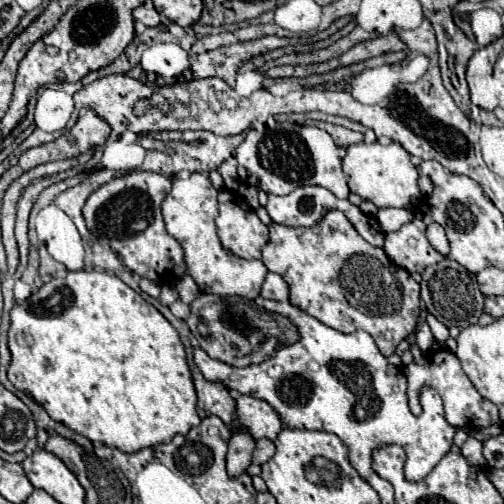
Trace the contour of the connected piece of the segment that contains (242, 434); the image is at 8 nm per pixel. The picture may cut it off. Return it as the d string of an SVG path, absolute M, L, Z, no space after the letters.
M238 426L232 432L232 438L228 442L228 454L226 454L226 470L228 470L230 478L236 478L246 472L246 468L252 462L254 446L256 446L256 442L244 426Z

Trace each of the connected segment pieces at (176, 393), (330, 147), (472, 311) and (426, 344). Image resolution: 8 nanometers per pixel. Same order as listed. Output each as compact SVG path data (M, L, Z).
M78 270L66 272L64 278L52 278L26 302L12 308L8 348L12 352L8 380L32 396L52 420L70 426L92 442L136 452L170 442L176 434L200 424L196 390L176 328L114 274Z
M280 122L264 132L250 130L246 140L236 150L236 162L240 180L268 194L288 194L304 184L324 186L338 198L348 198L350 194L348 176L342 172L338 146L328 132L316 126L300 126L290 122L282 126Z
M442 260L438 264L428 266L422 272L422 300L426 308L444 324L444 326L458 326L466 328L470 324L476 324L480 314L482 314L482 304L484 296L478 290L476 276L470 274L464 266L456 264L454 260Z
M420 322L418 328L416 328L416 344L426 352L434 342L434 336L430 332L430 326L426 322Z

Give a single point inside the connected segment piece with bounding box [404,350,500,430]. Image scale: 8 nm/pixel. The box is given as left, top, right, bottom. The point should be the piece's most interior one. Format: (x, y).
(465, 408)

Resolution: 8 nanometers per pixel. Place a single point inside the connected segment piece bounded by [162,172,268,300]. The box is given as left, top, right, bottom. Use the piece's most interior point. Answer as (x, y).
(190, 209)

